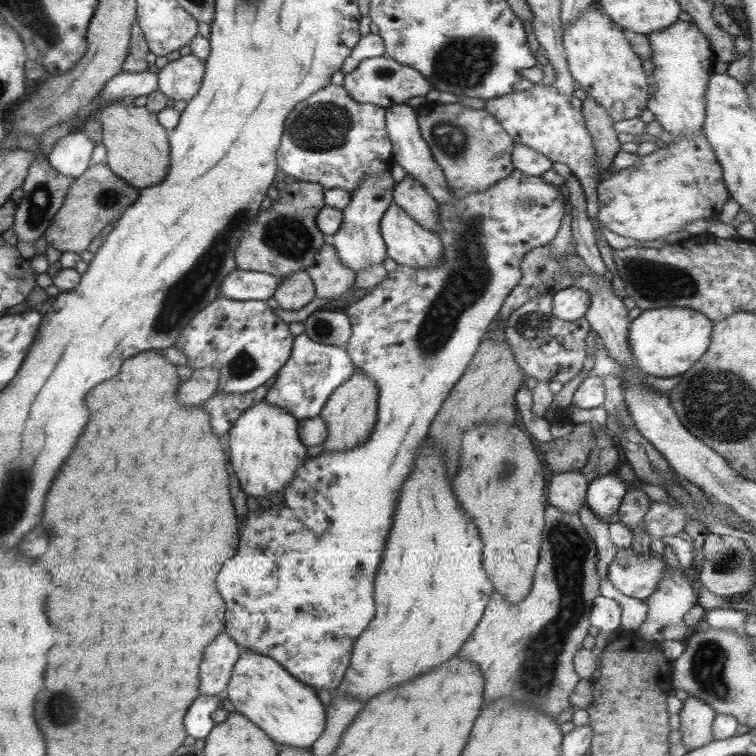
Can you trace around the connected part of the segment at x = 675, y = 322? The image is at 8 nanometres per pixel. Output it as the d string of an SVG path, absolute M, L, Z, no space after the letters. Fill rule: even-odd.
M687 307L649 309L631 320L627 346L640 372L656 377L679 376L686 372L710 343L712 321L701 312Z

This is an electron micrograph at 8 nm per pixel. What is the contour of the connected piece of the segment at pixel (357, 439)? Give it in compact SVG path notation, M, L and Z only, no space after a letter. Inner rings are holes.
M355 368L353 376L337 387L320 410L320 417L325 421L327 436L321 444L322 452L343 452L363 445L369 439L370 432L377 420L377 387L373 380Z

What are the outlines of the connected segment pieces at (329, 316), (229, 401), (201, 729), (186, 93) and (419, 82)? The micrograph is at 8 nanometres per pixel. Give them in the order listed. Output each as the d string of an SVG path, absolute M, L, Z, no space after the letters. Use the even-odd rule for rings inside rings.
M315 310L303 321L303 332L309 340L331 346L345 347L349 338L349 319L344 312Z
M261 385L245 394L219 394L215 392L209 400L203 402L203 410L209 416L209 426L211 432L221 438L237 420L245 409L253 406L257 401L261 401L266 392L266 388Z
M198 696L193 703L187 708L187 714L183 718L183 726L187 735L192 736L195 740L204 739L211 728L213 728L213 720L211 720L211 712L221 708L224 697L218 696Z
M188 54L158 69L157 89L172 101L189 101L198 92L204 73L203 62Z
M384 54L361 60L355 66L355 70L344 74L343 78L342 88L345 88L353 101L361 104L374 104L385 110L413 97L426 97L428 91L432 90L432 86L414 68L403 66Z

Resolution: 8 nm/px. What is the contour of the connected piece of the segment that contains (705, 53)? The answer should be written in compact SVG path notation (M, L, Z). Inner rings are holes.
M675 21L661 31L647 35L651 48L651 64L655 69L647 74L648 82L653 86L653 97L646 108L661 129L673 137L688 137L701 132L705 119L705 92L712 65L715 62L709 41L687 21Z

